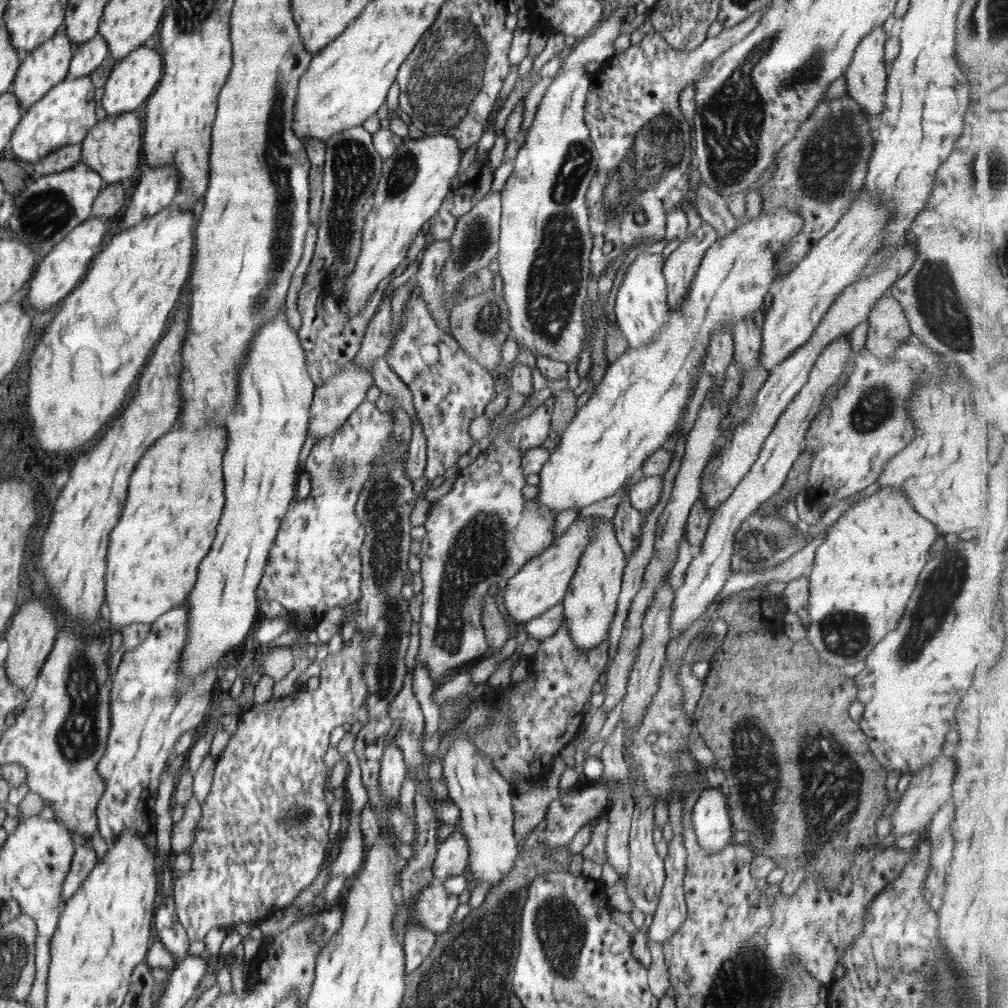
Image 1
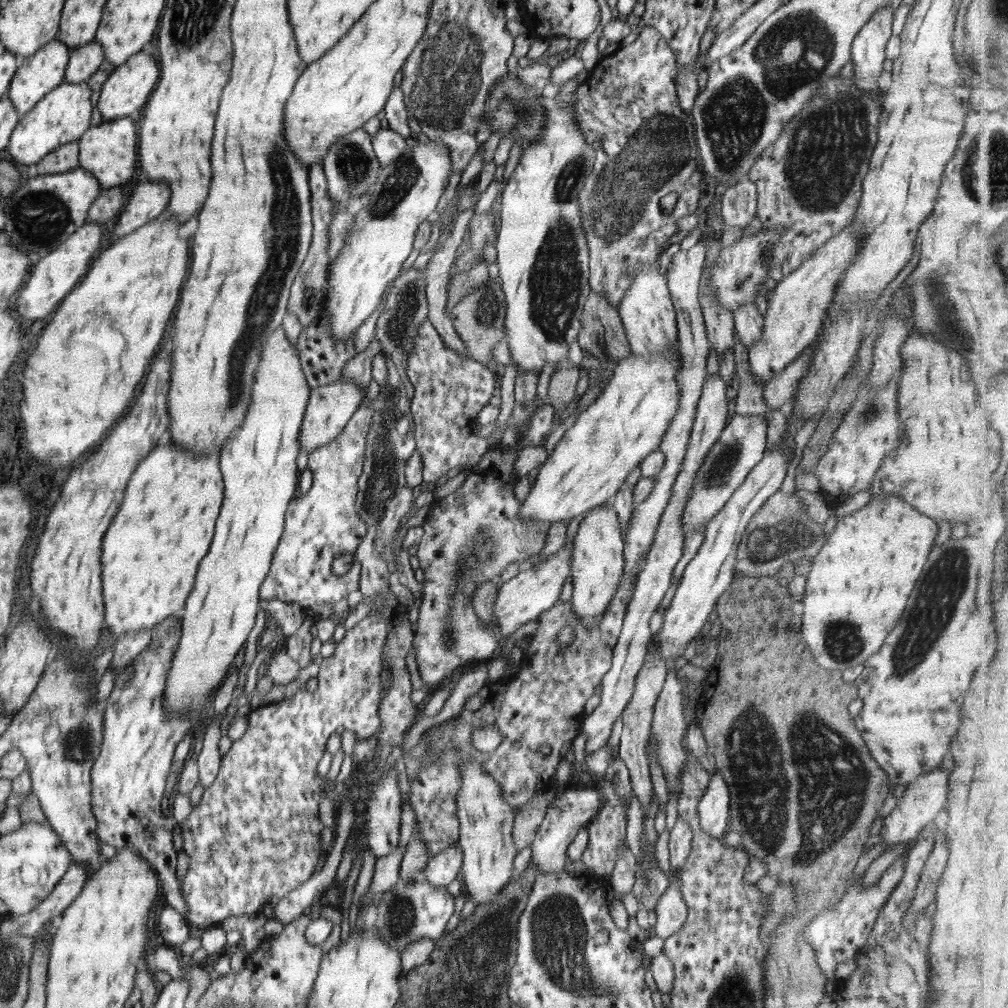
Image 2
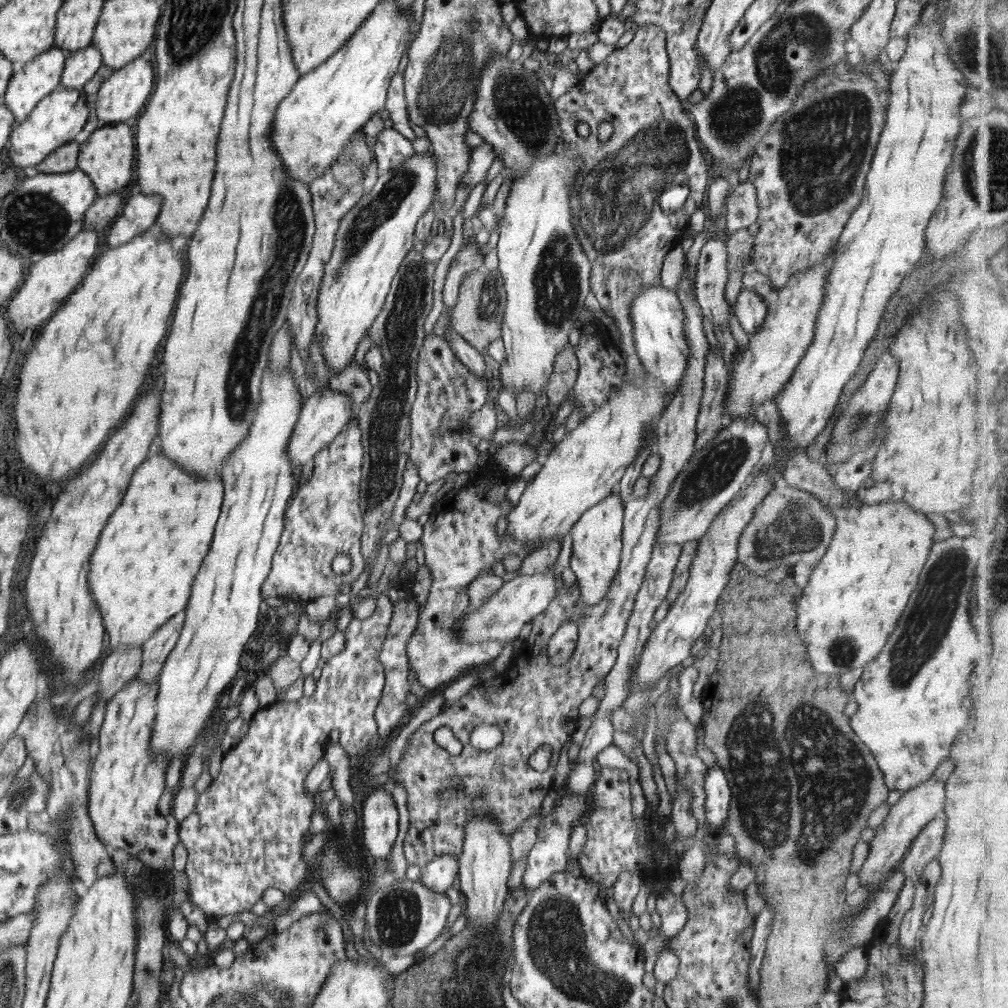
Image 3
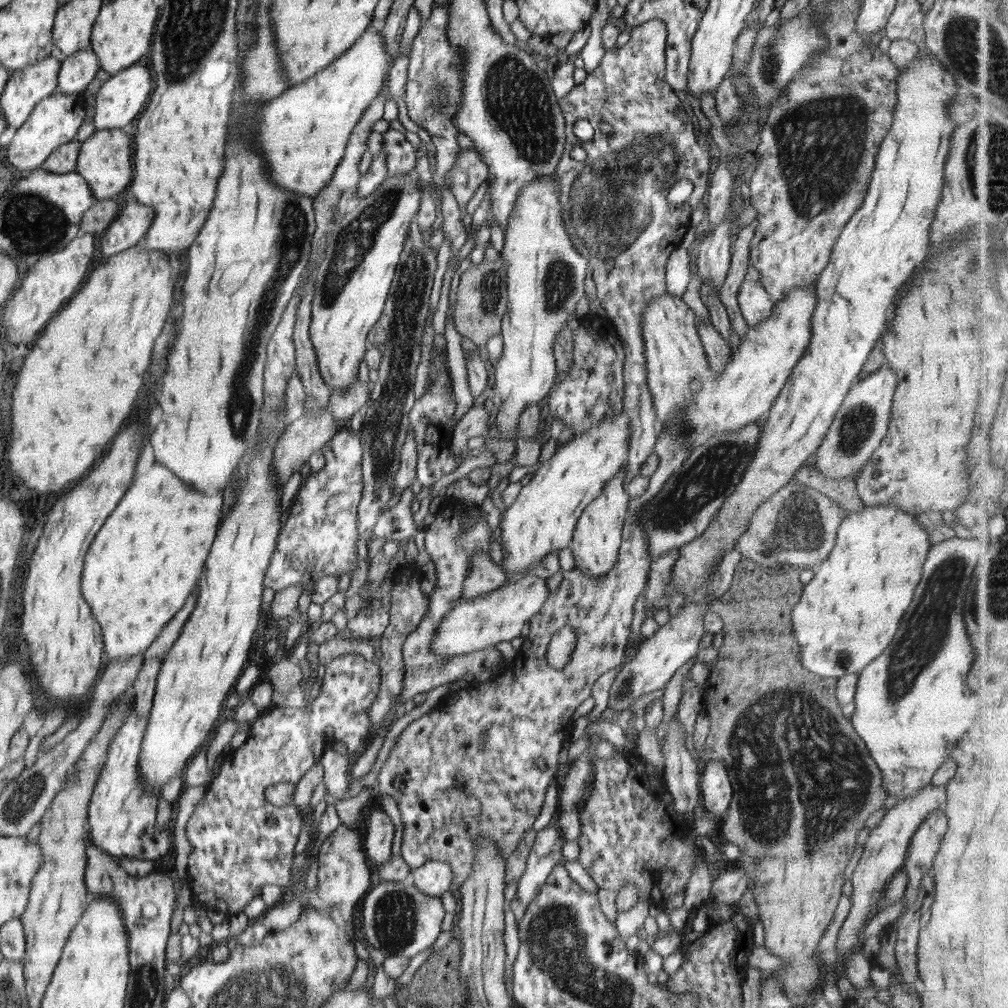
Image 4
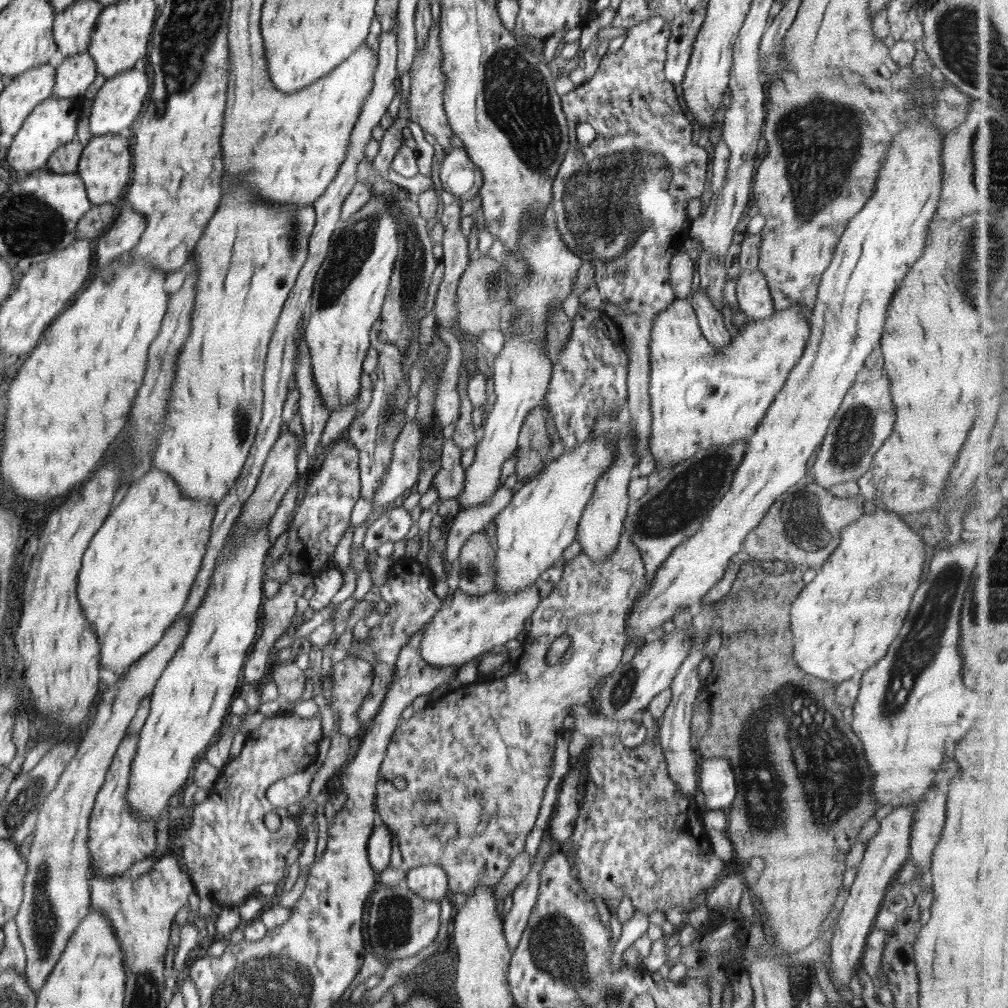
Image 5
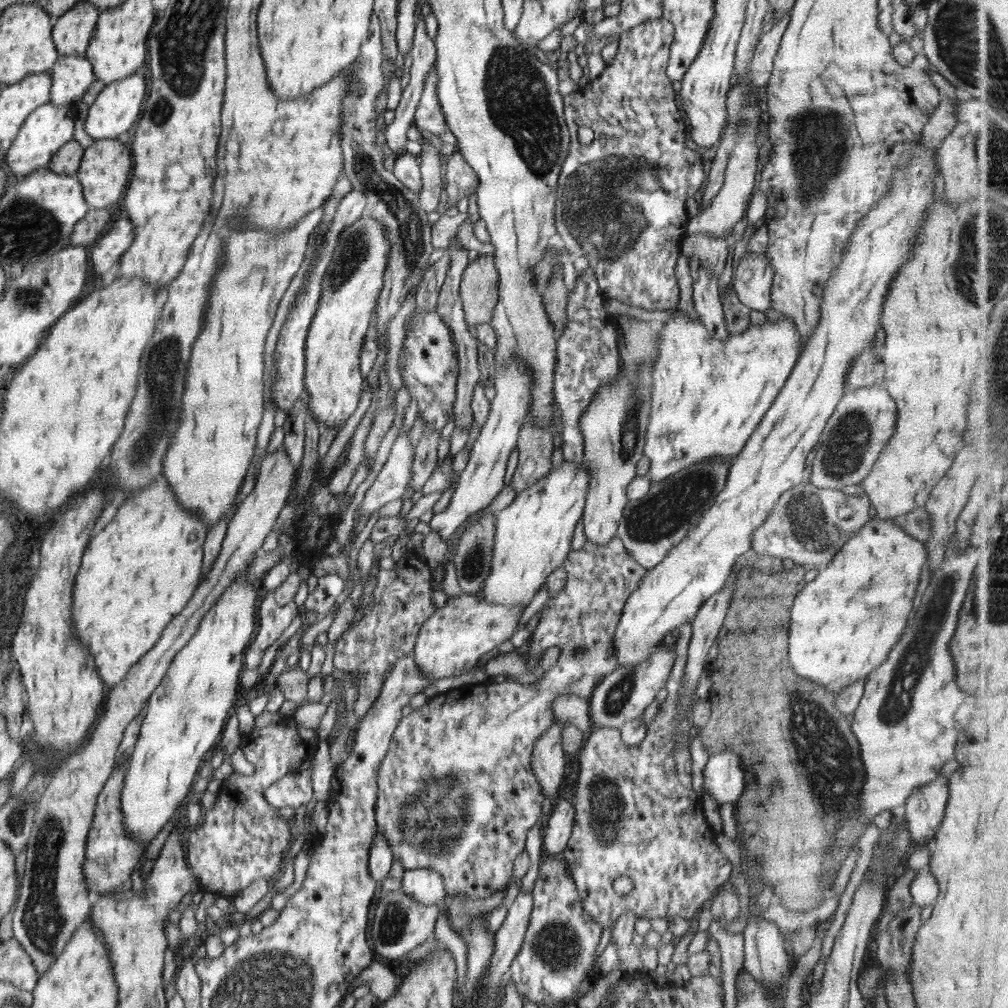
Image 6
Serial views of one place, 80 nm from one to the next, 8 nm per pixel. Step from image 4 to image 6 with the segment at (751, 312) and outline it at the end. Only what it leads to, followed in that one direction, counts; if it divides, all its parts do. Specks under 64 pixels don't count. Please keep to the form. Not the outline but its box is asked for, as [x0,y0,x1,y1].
[733,253,774,311]

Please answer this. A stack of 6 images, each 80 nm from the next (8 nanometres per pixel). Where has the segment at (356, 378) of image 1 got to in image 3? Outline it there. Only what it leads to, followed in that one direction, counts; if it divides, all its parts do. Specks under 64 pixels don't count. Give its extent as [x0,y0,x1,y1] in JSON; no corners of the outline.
[287,389,353,468]

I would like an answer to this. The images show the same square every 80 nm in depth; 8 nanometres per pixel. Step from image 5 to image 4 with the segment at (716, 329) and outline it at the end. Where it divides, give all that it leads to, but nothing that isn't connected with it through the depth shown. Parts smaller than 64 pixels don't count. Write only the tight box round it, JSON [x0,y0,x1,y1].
[695,319,730,373]

